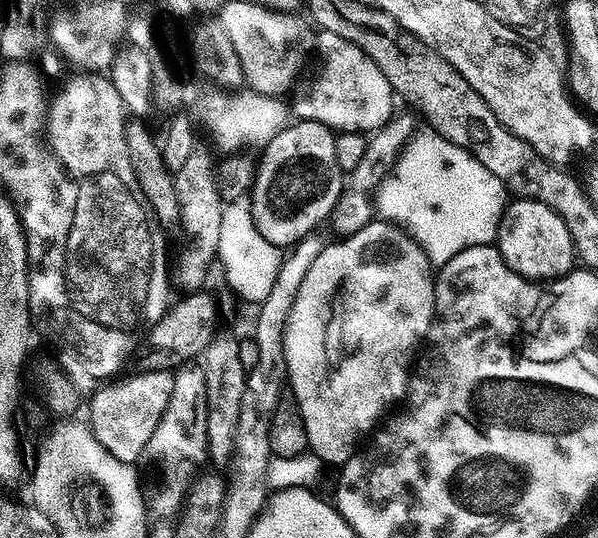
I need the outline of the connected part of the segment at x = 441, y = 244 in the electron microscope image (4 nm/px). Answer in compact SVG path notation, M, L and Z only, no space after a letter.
M423 128L399 154L391 173L379 183L373 194L373 206L380 219L394 222L408 231L422 246L432 267L441 268L457 252L474 246L490 246L499 236L499 218L509 201L503 182L485 168L465 148L445 140L434 130Z

